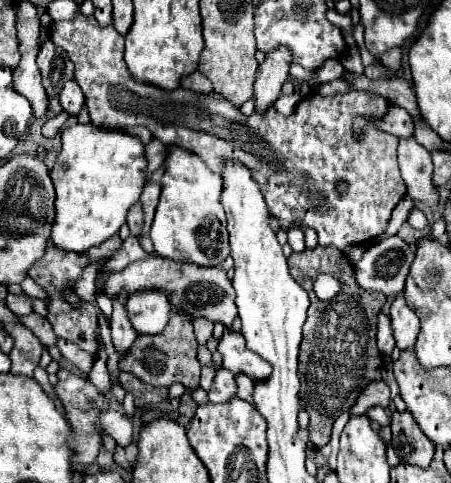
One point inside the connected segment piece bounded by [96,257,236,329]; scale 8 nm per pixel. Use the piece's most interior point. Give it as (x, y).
(196, 292)

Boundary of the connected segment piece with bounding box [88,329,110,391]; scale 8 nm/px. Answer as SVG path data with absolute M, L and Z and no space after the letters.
M99 329L97 330L97 337L98 337L98 339L99 339L100 342L101 342L101 347L100 347L100 350L98 351L98 361L96 361L96 365L94 365L94 367L92 367L92 371L90 371L90 375L88 375L88 377L90 377L90 381L92 381L92 383L94 383L94 385L96 385L96 387L100 387L100 389L104 389L104 391L110 391L110 379L108 379L108 369L106 369L106 359L108 359L108 355L106 355L106 349L105 349L105 346L103 345L103 343L102 343L102 341L101 341L101 336L100 336L100 331L99 331Z

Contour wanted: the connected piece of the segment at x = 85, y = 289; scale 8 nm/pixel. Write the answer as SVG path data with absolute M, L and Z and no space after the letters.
M102 259L102 261L91 264L87 266L81 277L77 279L73 285L74 293L81 299L84 300L92 305L96 305L95 299L95 280L97 277L98 268L101 265L104 265L108 259Z

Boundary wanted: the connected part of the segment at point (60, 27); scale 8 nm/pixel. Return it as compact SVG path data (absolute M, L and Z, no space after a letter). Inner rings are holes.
M76 13L72 21L52 21L50 39L62 47L76 65L74 79L84 93L92 125L144 125L164 145L174 145L198 155L216 173L220 173L226 159L240 161L252 171L252 177L258 181L264 193L270 215L280 221L280 227L284 231L292 227L310 227L318 233L320 245L332 245L344 251L348 245L362 245L382 235L388 227L392 209L406 195L406 185L400 177L396 161L398 137L380 133L372 127L368 129L368 137L364 141L356 141L352 137L352 121L356 117L376 119L386 113L388 101L376 93L346 91L336 95L320 95L314 91L296 105L292 115L282 115L272 105L264 113L254 111L250 117L244 117L240 109L220 93L204 95L182 87L164 91L154 85L132 81L132 75L124 65L124 37L116 33L114 25L100 27L94 17ZM342 181L346 183L344 195L338 193L338 185Z

